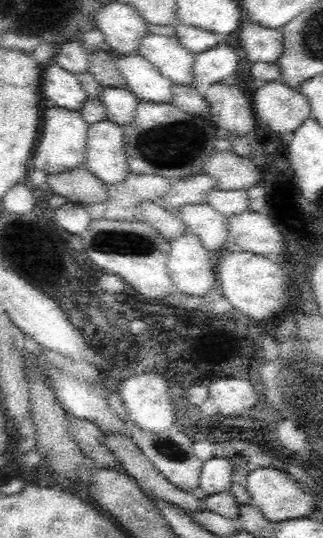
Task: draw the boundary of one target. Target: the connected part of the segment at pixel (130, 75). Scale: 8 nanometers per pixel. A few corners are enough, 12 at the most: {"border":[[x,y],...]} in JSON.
{"border":[[117,56],[125,90],[139,102],[173,100],[175,84],[149,60]]}

